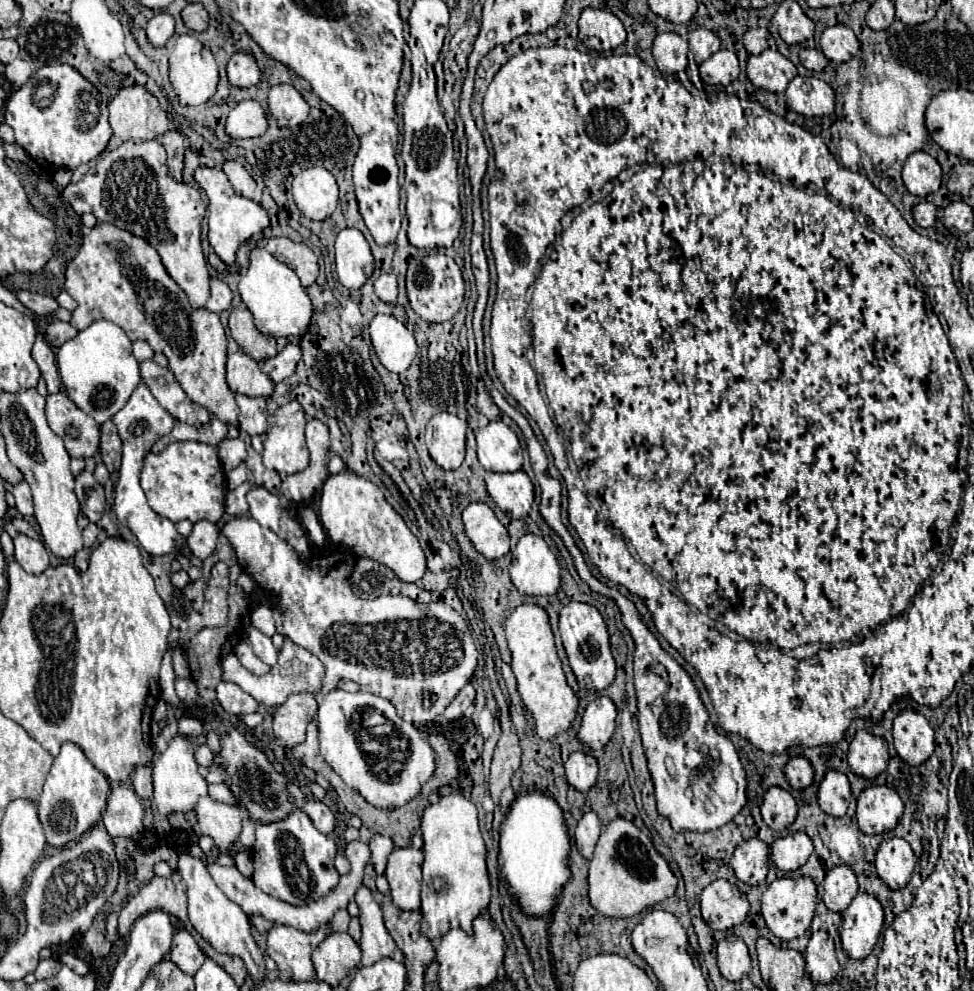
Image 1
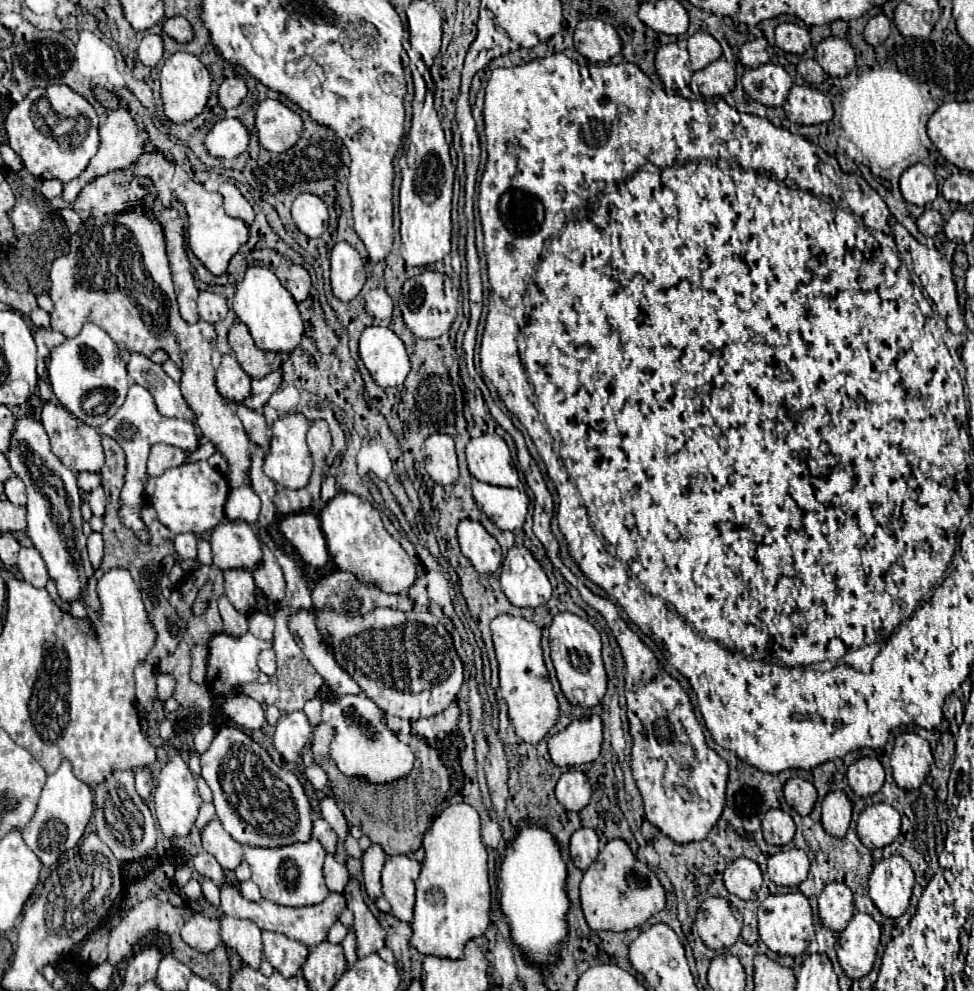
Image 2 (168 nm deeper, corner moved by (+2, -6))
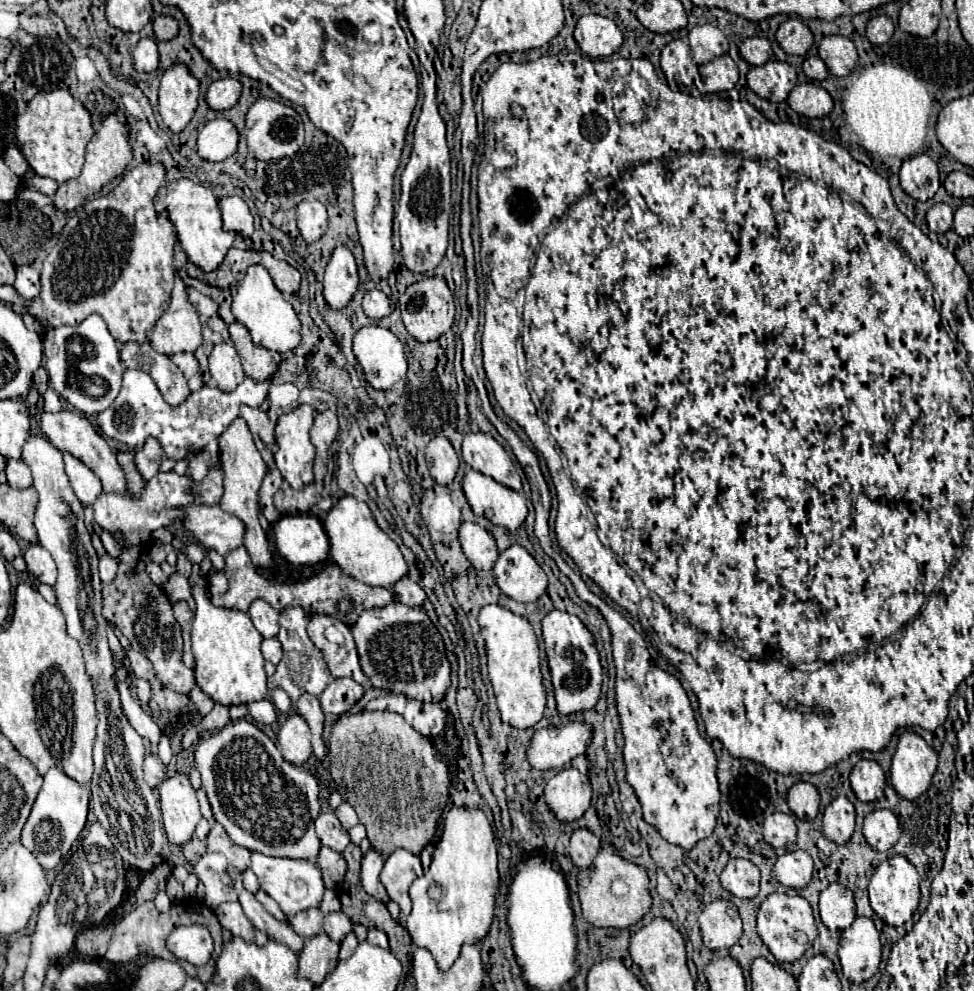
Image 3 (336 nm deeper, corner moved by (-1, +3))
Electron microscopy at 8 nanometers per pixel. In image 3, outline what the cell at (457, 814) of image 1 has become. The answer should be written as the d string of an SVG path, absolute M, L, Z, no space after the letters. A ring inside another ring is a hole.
M454 807L444 815L444 831L436 843L430 869L410 885L412 913L406 929L416 947L432 953L440 971L448 971L464 943L478 943L490 929L498 893L494 831L482 809Z

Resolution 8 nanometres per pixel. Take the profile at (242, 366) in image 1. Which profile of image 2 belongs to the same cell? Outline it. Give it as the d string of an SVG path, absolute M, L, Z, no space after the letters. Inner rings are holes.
M233 354L221 358L217 368L217 390L225 400L235 400L237 404L251 396L251 376L239 366Z

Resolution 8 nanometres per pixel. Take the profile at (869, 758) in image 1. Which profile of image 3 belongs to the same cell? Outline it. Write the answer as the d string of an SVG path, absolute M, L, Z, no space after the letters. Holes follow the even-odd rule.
M860 759L850 773L852 791L864 803L870 803L882 797L884 781L886 781L886 775L882 767L872 759Z

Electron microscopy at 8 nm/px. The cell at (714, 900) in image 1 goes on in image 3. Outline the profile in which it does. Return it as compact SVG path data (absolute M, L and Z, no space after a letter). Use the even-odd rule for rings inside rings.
M720 899L710 903L698 917L702 941L710 951L724 951L738 943L742 935L742 921L730 913L730 903Z

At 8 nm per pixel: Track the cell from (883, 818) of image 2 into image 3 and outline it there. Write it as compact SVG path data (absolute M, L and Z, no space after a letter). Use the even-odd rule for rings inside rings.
M878 809L864 819L864 837L874 851L890 851L900 839L900 825L892 811Z

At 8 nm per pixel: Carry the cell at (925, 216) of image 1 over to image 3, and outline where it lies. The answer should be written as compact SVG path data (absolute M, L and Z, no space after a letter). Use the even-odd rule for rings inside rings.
M936 203L926 215L928 229L934 233L946 233L952 229L952 217L954 217L954 211L950 209L950 205Z

